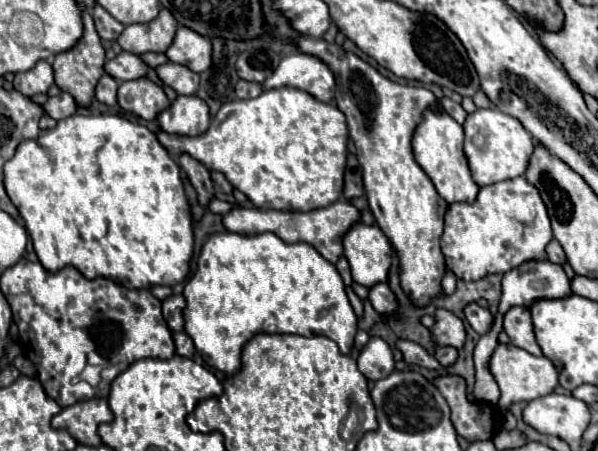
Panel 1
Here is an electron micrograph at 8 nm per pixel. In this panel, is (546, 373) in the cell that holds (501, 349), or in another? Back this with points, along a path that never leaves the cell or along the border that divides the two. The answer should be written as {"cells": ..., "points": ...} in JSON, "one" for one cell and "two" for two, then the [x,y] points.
{"cells":"one","points":[[546,370]]}

